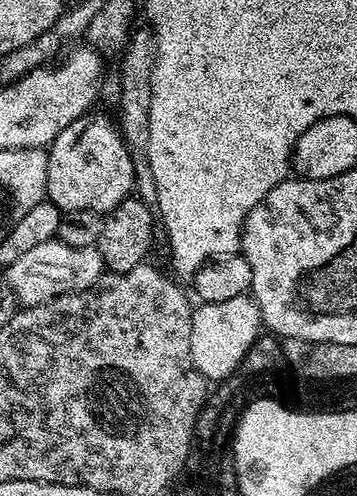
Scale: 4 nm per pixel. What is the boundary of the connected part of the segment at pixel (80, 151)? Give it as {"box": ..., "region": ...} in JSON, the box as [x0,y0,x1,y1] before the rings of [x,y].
{"box":[47,113,135,213],"region":[[[89,113],[78,117],[47,148],[47,202],[62,213],[90,209],[107,213],[129,198],[135,188],[135,171],[131,155],[117,124],[104,115]]]}

